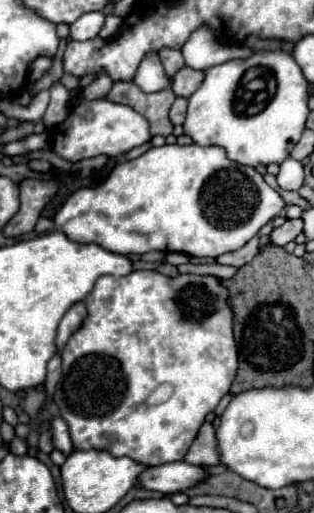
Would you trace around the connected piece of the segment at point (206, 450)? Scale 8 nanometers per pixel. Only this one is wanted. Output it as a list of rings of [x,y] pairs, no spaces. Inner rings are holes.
[[[204,422],[200,426],[200,432],[196,440],[192,442],[186,458],[188,464],[200,464],[200,466],[216,466],[218,464],[218,448],[214,438],[214,426],[210,422]]]

